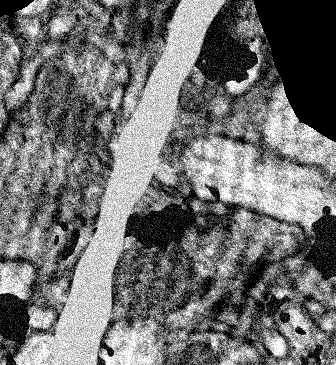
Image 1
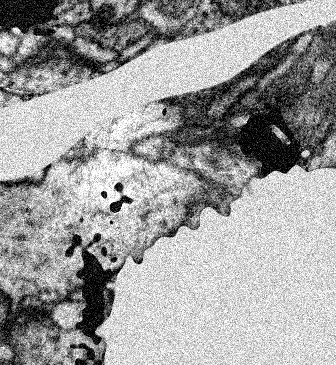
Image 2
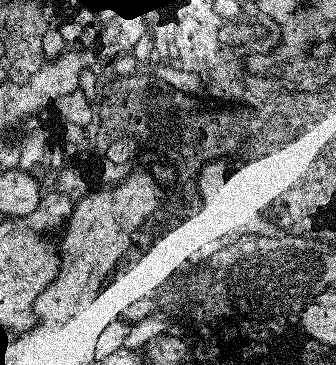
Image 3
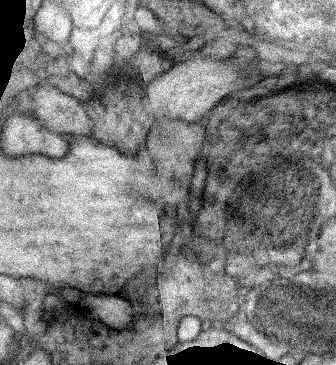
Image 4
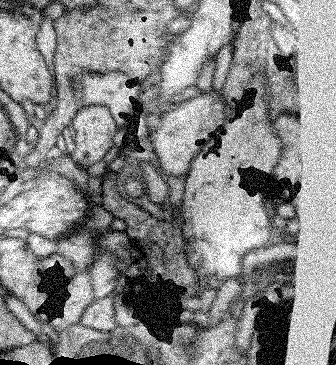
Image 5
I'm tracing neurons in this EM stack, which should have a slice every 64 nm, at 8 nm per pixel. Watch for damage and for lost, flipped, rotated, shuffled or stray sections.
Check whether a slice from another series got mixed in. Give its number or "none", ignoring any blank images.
5

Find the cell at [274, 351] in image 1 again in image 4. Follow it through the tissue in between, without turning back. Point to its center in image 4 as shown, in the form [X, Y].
[190, 327]

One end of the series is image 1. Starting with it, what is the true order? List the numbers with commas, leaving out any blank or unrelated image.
1, 3, 4, 2

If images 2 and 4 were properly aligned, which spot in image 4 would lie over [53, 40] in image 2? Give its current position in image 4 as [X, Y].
[120, 53]

